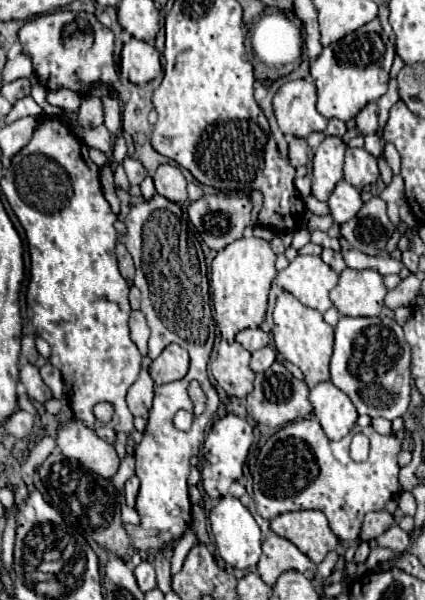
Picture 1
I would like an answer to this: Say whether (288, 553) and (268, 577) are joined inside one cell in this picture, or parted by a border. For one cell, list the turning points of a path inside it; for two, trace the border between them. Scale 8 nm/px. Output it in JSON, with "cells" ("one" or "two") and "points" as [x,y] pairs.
{"cells":"one","points":[[273,561]]}

